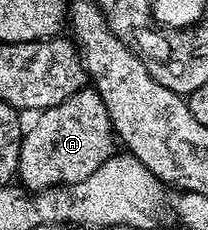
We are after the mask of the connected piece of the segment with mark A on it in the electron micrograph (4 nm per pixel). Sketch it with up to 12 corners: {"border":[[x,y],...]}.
{"border":[[94,88],[24,133],[28,191],[85,180],[116,153]]}

